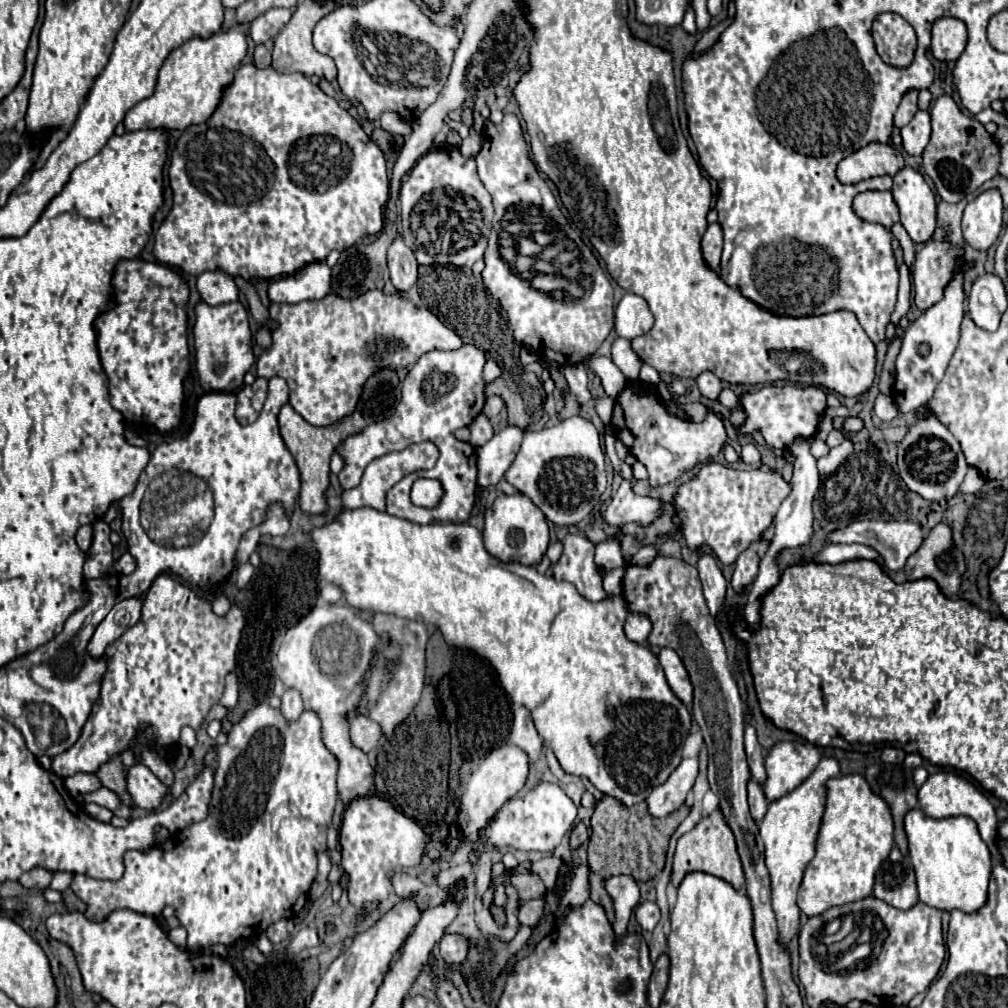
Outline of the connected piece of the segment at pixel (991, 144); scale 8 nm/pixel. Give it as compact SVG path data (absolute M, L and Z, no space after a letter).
M949 96L937 98L929 114L933 122L933 132L923 152L923 170L935 182L935 190L941 200L957 204L967 194L973 194L977 188L981 188L987 180L999 176L999 144L981 122L965 116Z

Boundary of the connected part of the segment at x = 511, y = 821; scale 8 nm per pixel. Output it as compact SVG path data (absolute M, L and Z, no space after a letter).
M539 782L523 798L513 798L501 806L495 820L485 828L485 836L499 848L517 848L517 850L553 850L573 828L577 808L571 798L553 782Z

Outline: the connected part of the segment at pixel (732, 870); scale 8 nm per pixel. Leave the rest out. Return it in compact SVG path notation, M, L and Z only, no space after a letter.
M717 808L709 816L703 816L701 822L691 832L683 834L677 842L675 858L673 858L673 882L675 882L675 886L683 880L683 876L687 872L695 872L695 870L719 876L719 878L727 880L729 884L733 884L737 890L741 890L745 886L745 872L741 868L741 860L737 854L735 836L731 832L731 828L727 826L721 808Z

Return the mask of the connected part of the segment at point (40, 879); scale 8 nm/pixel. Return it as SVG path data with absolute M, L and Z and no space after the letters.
M33 868L19 878L19 882L25 888L39 888L39 890L45 890L51 884L51 880L53 880L53 872L47 868Z

